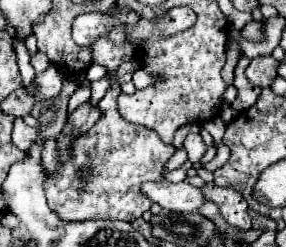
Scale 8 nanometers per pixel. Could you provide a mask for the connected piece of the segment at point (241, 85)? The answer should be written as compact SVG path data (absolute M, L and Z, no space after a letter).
M240 55L238 63L236 63L235 77L233 85L236 87L238 93L235 101L231 106L239 113L247 111L252 105L256 103L261 93L261 88L250 83L245 76L245 70L250 63L250 59L246 59L244 55Z

